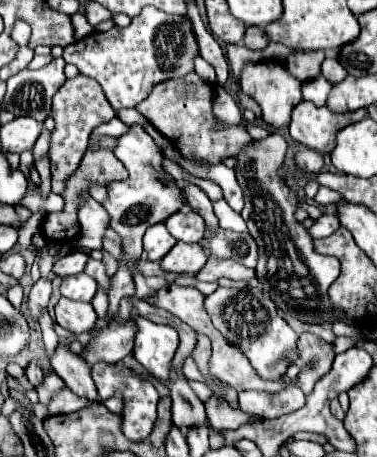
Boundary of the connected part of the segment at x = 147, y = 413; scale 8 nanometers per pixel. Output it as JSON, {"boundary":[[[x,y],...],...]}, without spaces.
{"boundary":[[[96,363],[92,367],[92,379],[96,383],[96,389],[98,389],[98,395],[102,399],[108,399],[110,395],[114,393],[122,393],[124,395],[124,411],[122,411],[122,429],[124,429],[124,435],[132,441],[142,441],[150,435],[152,431],[152,425],[156,421],[156,403],[158,403],[158,393],[154,389],[154,385],[146,379],[140,379],[138,375],[134,375],[128,367],[124,367],[122,363]]]}

